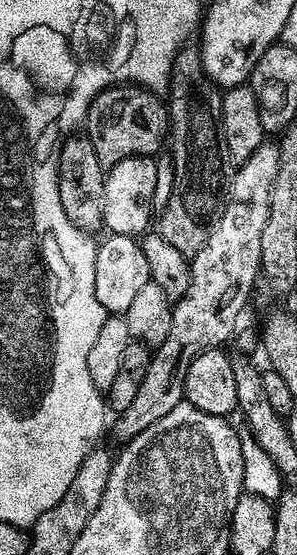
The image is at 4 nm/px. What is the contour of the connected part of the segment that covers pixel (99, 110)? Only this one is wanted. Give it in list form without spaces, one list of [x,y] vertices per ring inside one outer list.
[[[137,84],[109,86],[95,96],[88,115],[88,137],[103,168],[120,164],[120,160],[157,155],[167,145],[168,106],[158,98],[155,91]]]

